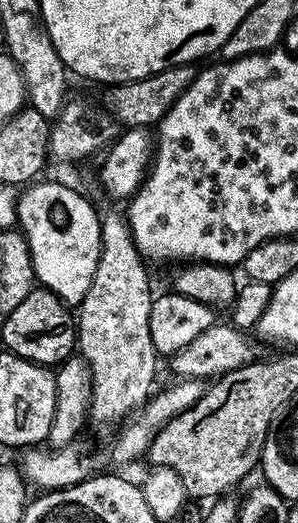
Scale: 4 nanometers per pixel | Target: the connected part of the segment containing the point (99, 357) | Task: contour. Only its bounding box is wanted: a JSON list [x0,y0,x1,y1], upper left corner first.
[75,213,157,426]

